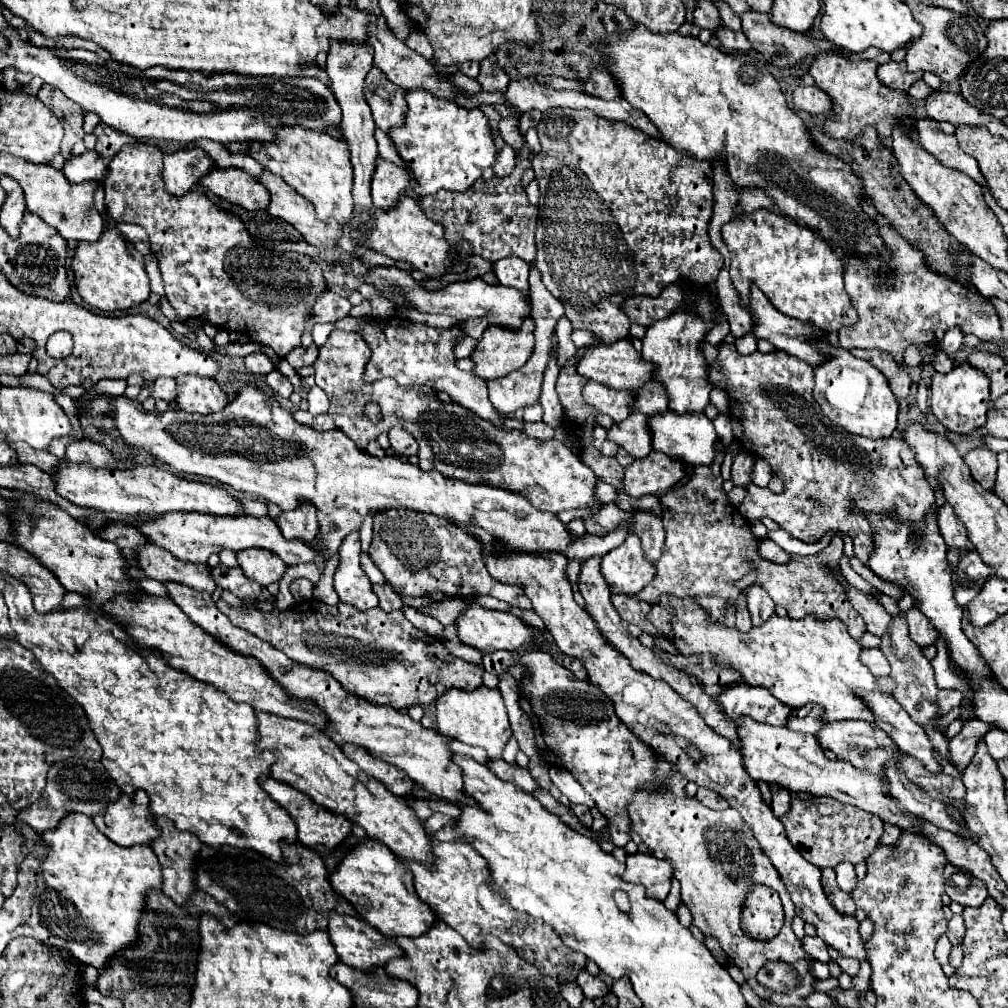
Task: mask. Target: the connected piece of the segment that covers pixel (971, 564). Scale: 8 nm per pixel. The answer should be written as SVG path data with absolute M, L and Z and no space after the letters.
M976 550L964 554L960 558L960 564L956 568L956 574L966 574L970 580L978 580L978 578L988 578L994 576L994 568L984 564L984 560L980 558L980 554Z

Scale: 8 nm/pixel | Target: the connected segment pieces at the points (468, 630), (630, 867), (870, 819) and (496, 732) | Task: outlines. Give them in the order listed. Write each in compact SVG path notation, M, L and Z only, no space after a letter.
M470 604L466 608L466 612L462 614L462 618L456 620L458 624L458 638L468 644L474 646L482 652L494 652L494 650L518 650L520 646L540 646L546 638L544 632L522 622L520 618L512 616L510 612L496 612L496 610L486 610L478 604Z
M636 852L626 858L626 870L622 874L626 882L646 886L646 896L666 900L670 892L672 866L666 860L658 860L648 852Z
M794 798L790 812L780 820L786 826L788 840L794 844L794 848L818 868L834 868L840 862L850 862L856 866L858 862L864 862L878 846L882 846L880 838L884 834L884 820L872 812L864 812L850 804L846 806L838 800Z
M486 686L474 692L462 692L458 688L448 690L442 696L442 700L438 700L436 704L436 728L448 738L456 738L464 744L484 748L490 758L500 758L504 746L512 736L512 728L508 722L508 714L500 690L492 690Z

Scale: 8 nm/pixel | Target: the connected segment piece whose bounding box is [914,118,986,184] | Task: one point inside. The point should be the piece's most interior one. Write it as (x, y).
(945, 146)

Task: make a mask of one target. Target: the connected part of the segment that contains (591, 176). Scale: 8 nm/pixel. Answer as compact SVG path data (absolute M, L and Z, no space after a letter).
M546 110L542 112L542 120L538 122L538 136L542 150L538 156L532 158L532 168L536 172L536 180L540 184L540 202L538 202L538 222L536 222L536 250L538 250L538 270L542 272L542 280L546 288L564 304L566 318L572 322L574 328L590 330L594 332L602 342L612 344L614 340L626 338L630 320L626 318L626 312L622 310L622 304L630 296L658 296L668 284L674 282L694 282L694 286L704 288L712 286L722 270L722 256L710 246L708 240L708 222L712 216L712 182L708 176L712 176L712 164L694 160L692 156L686 156L682 152L676 152L666 144L664 140L652 138L644 132L638 132L636 128L630 128L622 122L610 122L606 118L596 116L590 110Z

